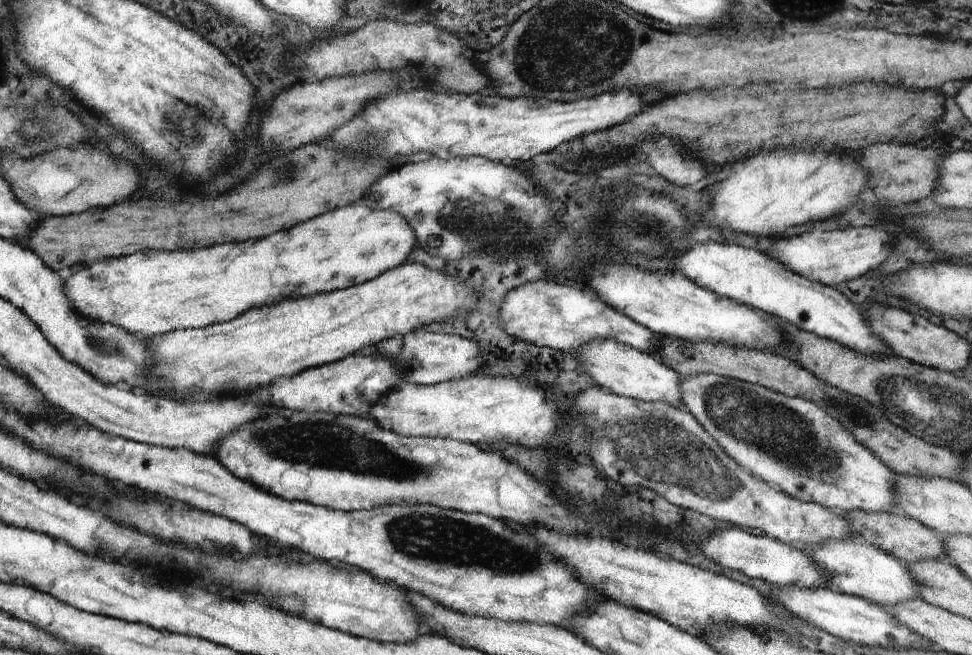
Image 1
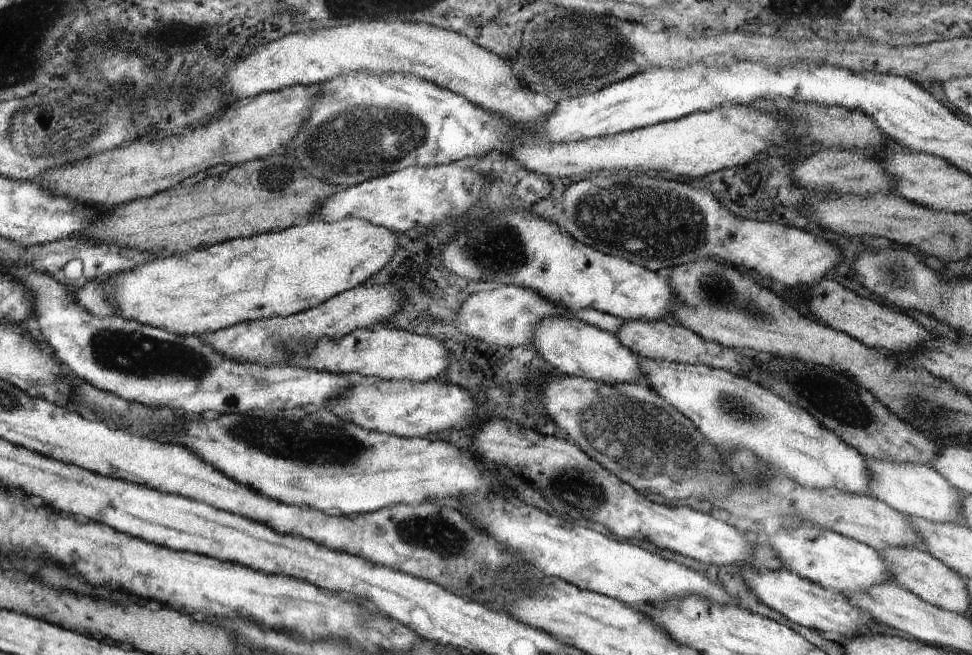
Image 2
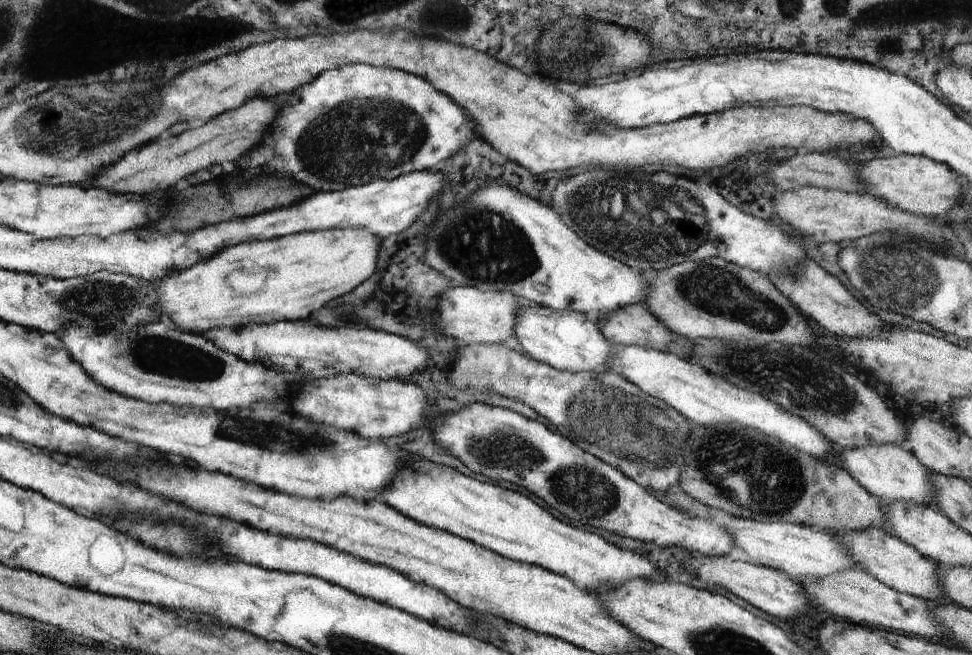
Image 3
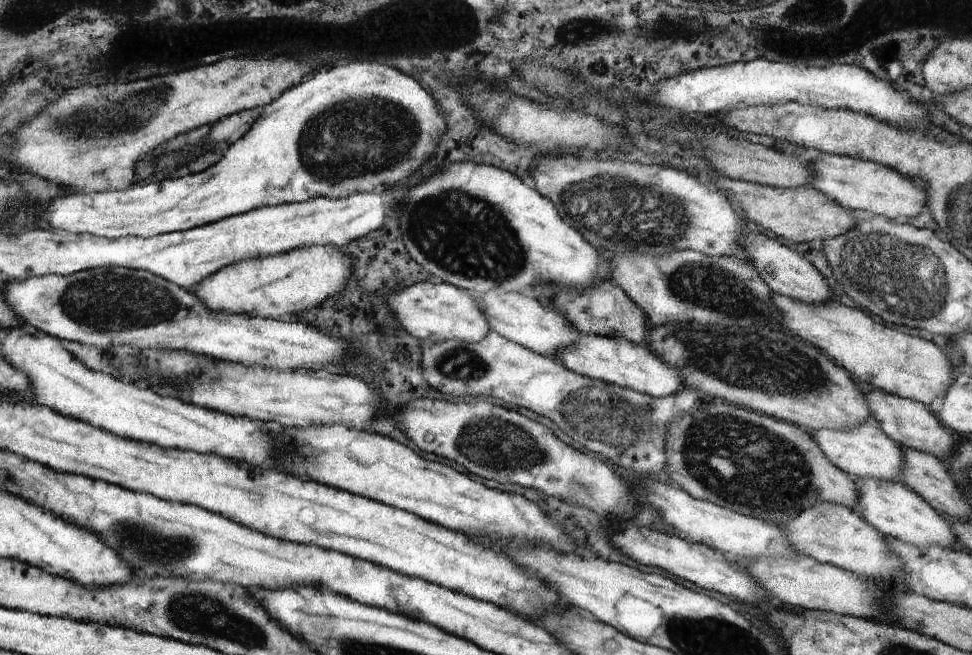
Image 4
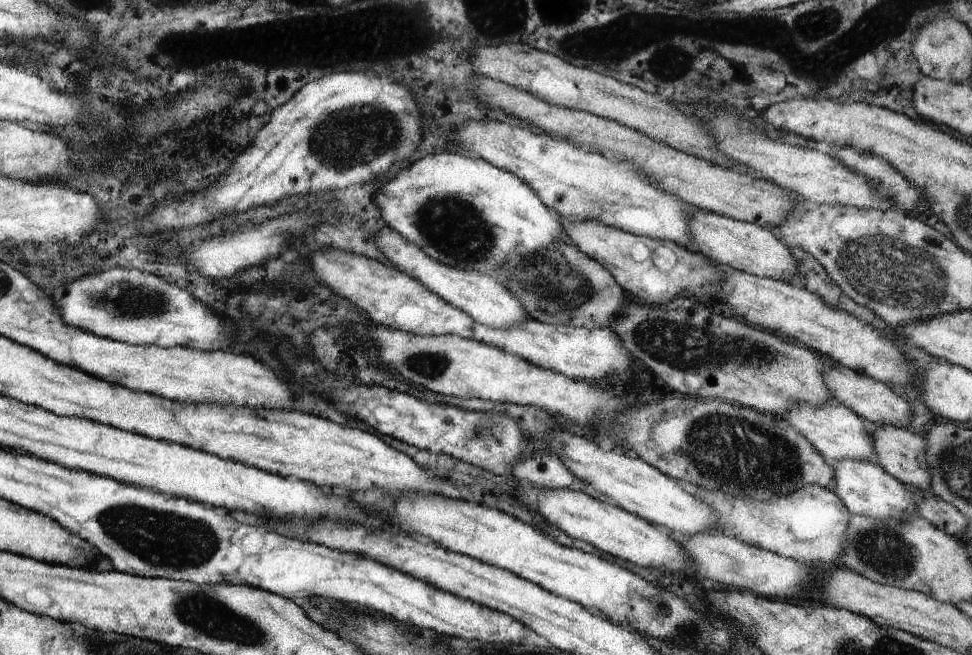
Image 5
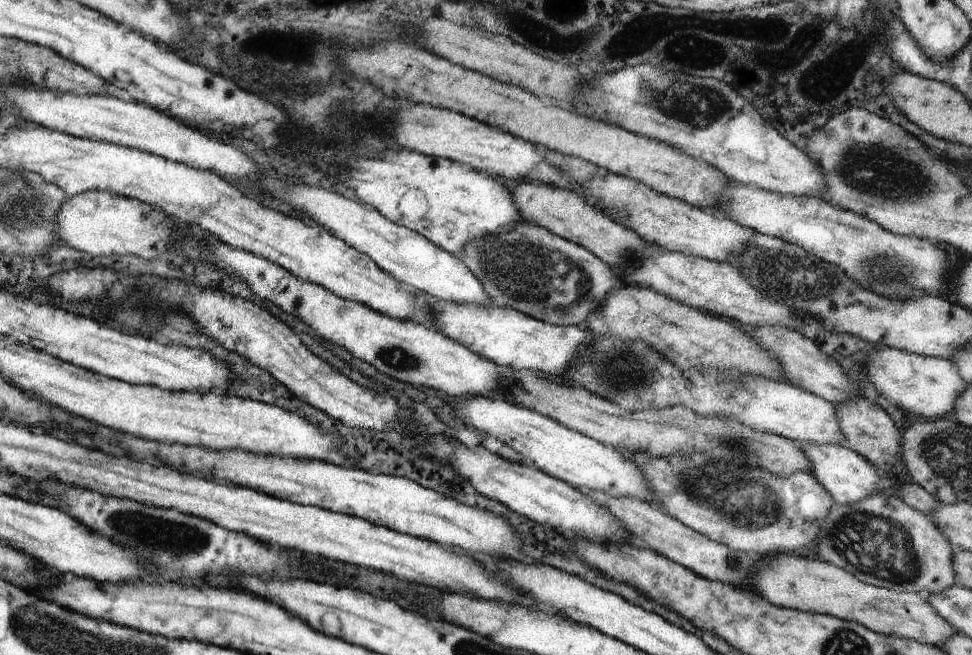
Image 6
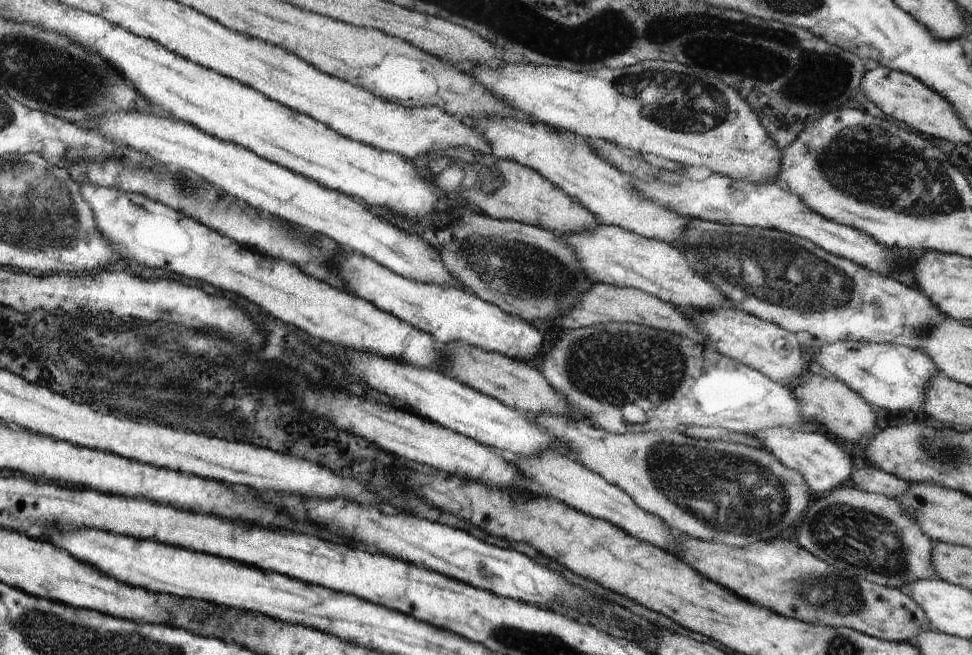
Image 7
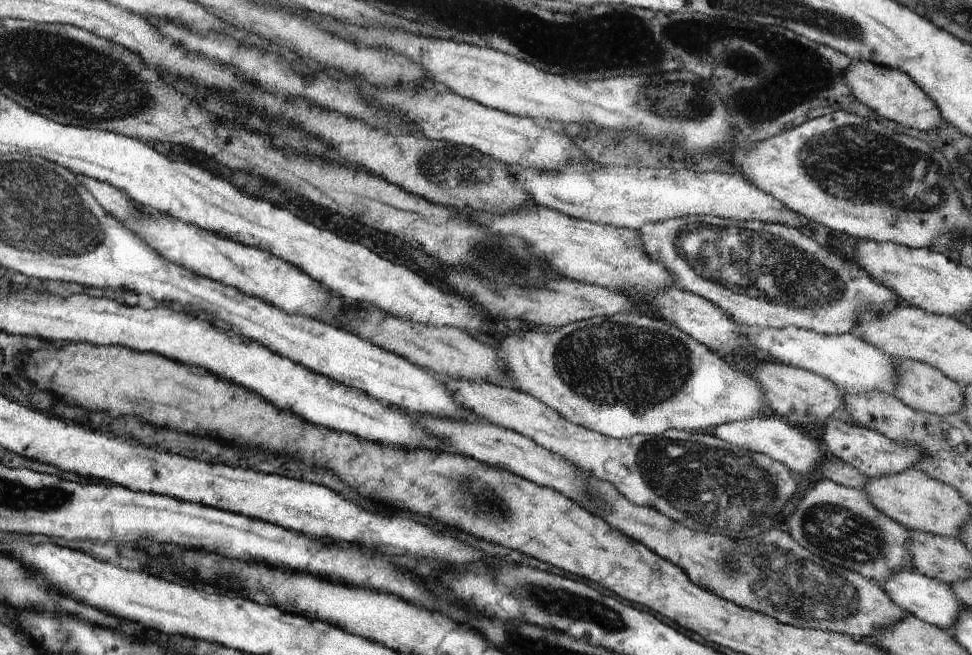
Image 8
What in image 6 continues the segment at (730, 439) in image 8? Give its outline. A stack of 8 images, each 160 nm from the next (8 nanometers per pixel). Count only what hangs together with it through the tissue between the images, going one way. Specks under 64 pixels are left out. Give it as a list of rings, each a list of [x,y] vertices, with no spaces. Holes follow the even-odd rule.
[[[806,441],[795,442],[806,456],[809,463],[808,472],[830,494],[834,503],[849,505],[862,500],[869,494],[876,493],[885,481],[874,466],[857,452],[846,448],[843,444],[816,444]]]

